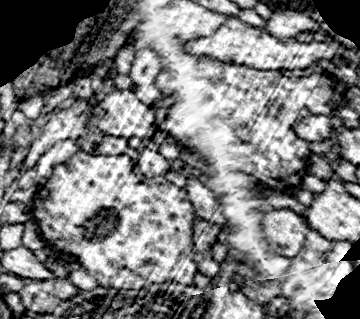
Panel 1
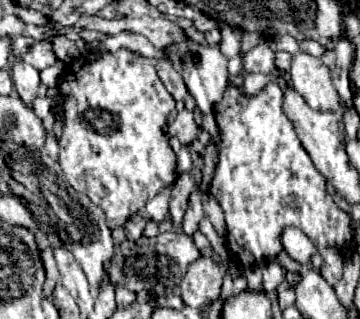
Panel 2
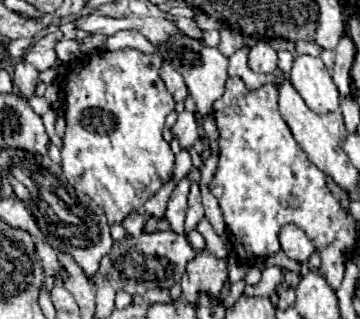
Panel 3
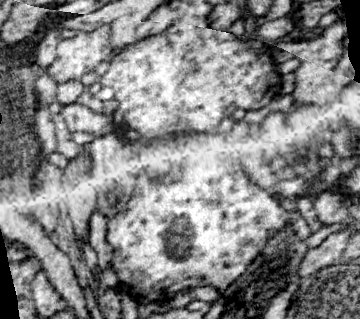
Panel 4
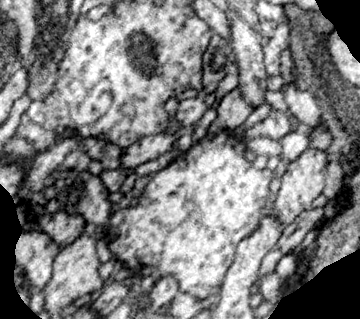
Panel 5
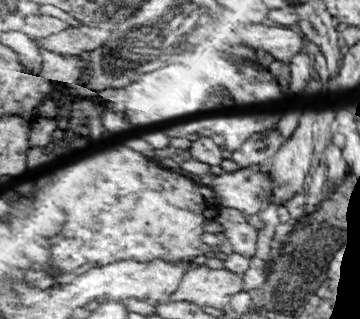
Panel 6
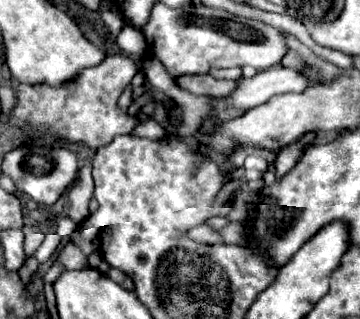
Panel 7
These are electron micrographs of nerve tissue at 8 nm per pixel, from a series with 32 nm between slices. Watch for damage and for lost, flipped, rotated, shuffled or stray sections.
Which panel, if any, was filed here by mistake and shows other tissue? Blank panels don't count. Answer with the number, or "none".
7

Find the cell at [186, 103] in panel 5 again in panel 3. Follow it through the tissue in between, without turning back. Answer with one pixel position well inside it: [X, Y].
[186, 131]

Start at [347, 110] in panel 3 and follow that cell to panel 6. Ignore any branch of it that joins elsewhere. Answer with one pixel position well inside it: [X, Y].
[143, 308]

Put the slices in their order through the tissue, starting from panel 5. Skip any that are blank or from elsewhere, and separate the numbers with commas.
5, 4, 6, 1, 2, 3

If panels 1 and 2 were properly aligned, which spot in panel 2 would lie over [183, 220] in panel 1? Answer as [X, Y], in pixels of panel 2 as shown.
[157, 185]

